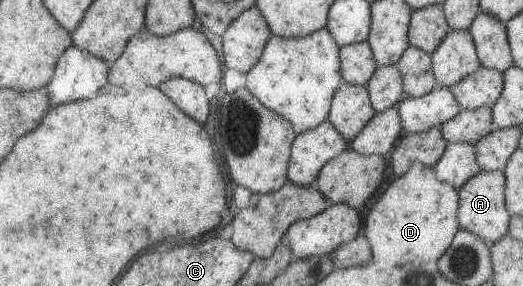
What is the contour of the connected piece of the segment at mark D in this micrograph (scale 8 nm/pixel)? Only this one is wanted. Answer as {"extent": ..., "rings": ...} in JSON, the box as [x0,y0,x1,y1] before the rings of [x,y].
{"extent":[364,162,459,267],"rings":[[[419,162],[410,164],[405,175],[391,181],[365,217],[364,235],[367,235],[366,240],[373,247],[371,267],[401,267],[401,263],[409,263],[409,259],[425,259],[425,263],[435,263],[445,253],[445,247],[449,247],[459,229],[456,220],[458,201],[458,190],[450,183],[439,181],[433,168]]]}

